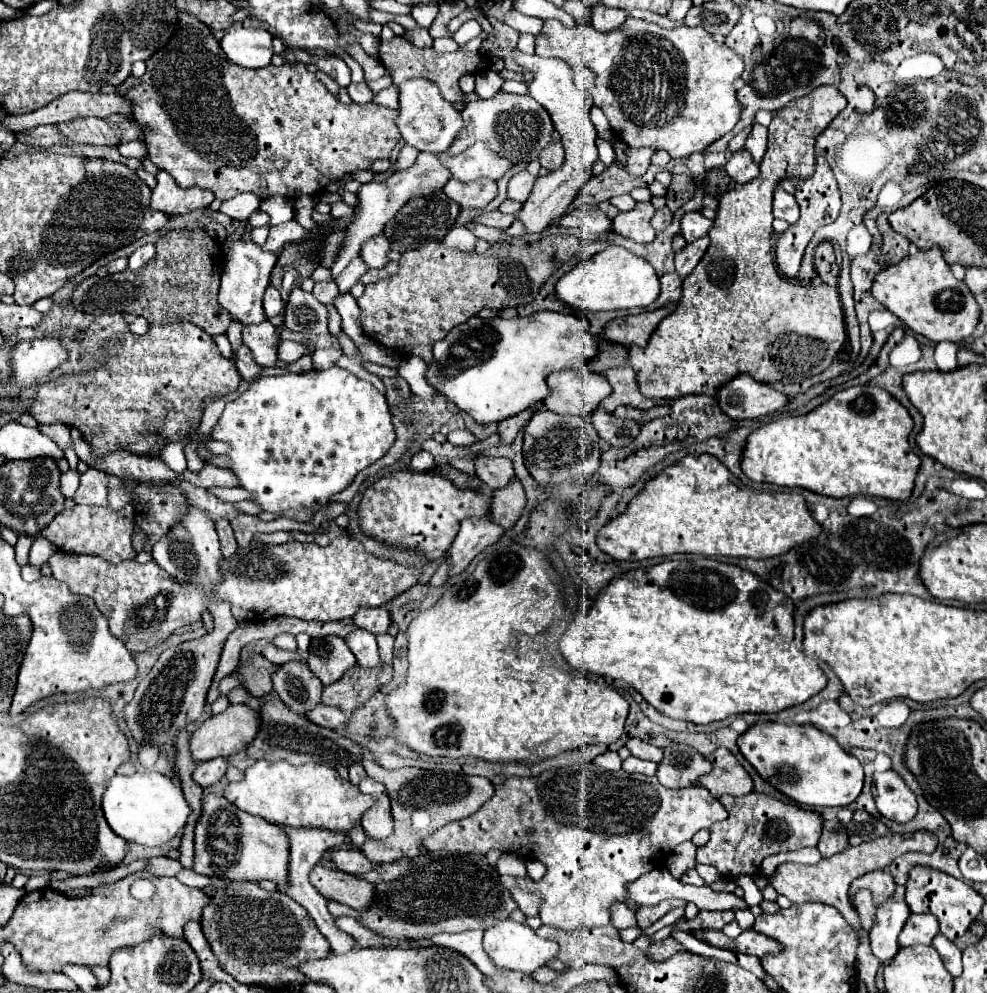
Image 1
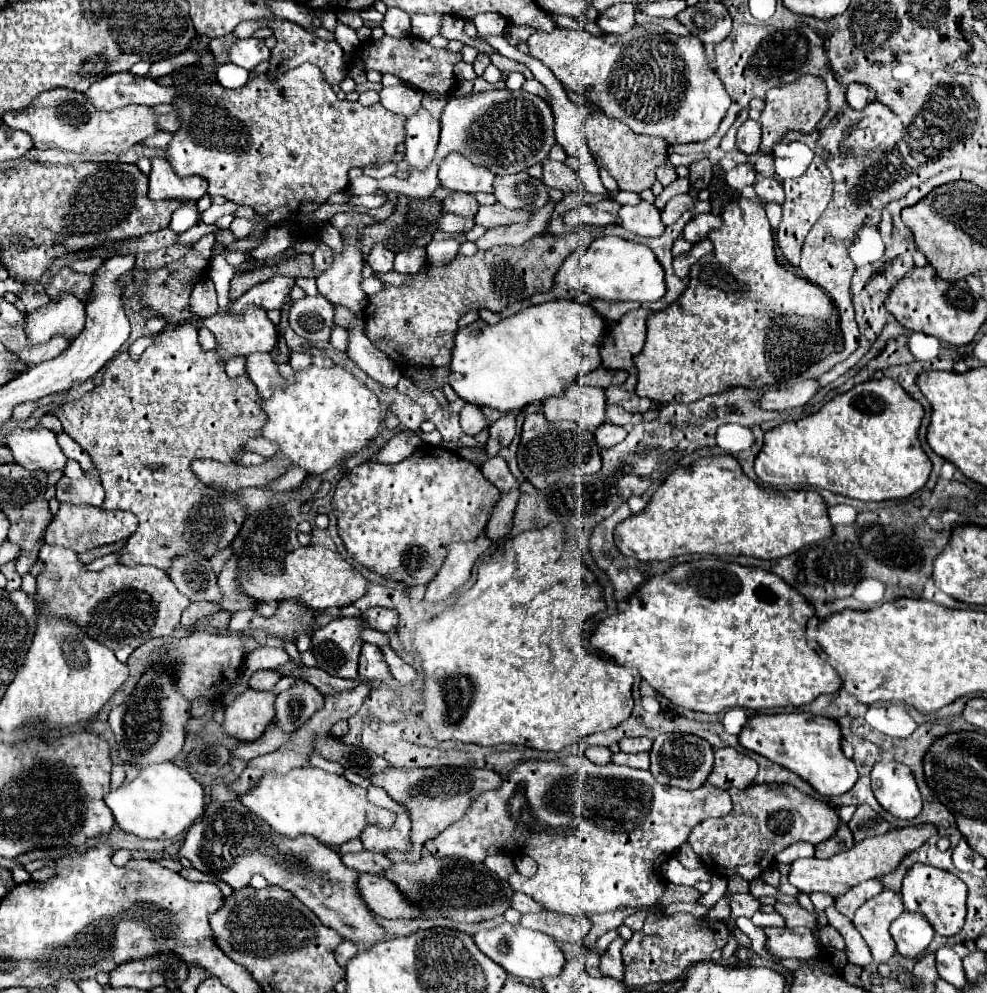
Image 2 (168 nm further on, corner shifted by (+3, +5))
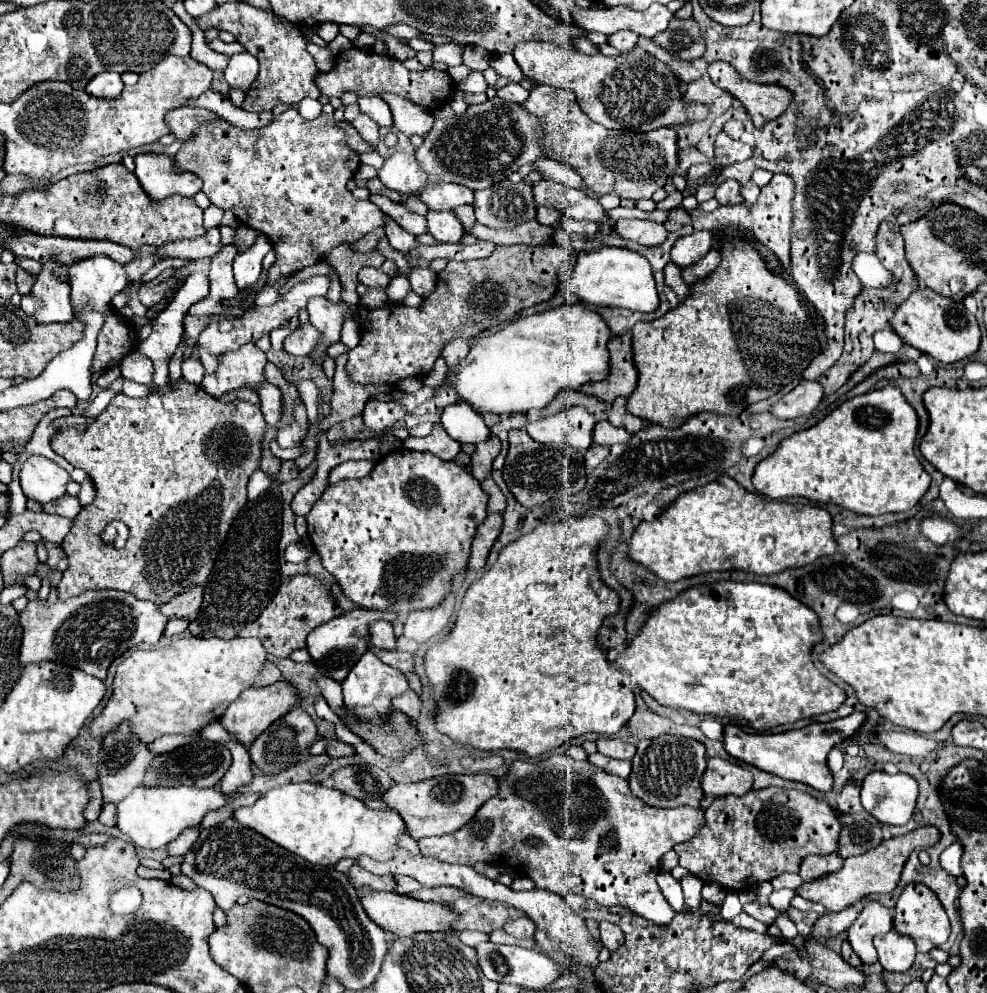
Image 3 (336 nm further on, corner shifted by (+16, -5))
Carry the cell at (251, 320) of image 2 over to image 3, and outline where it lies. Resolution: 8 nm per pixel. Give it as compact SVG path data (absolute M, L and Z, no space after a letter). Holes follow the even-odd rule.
M250 343L246 347L240 347L240 351L230 351L228 355L220 357L218 371L206 375L200 387L216 399L240 387L256 389L266 381L264 365L266 355L254 343Z

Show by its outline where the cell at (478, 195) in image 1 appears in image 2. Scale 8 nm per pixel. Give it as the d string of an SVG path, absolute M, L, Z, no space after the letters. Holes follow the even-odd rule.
M451 193L445 201L443 201L443 209L447 213L455 213L455 215L463 215L463 217L473 217L479 209L479 203L473 195L469 193Z

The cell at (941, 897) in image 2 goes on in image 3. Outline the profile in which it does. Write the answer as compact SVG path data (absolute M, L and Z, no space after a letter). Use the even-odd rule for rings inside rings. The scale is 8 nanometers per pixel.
M910 883L902 891L902 895L900 895L898 903L896 903L894 929L900 935L910 937L916 943L918 951L928 953L930 949L936 949L942 943L946 943L946 939L950 935L950 921L948 921L948 915L946 915L944 907L940 905L940 901L938 901L938 897L936 897L936 893L932 889L928 889L922 883Z

